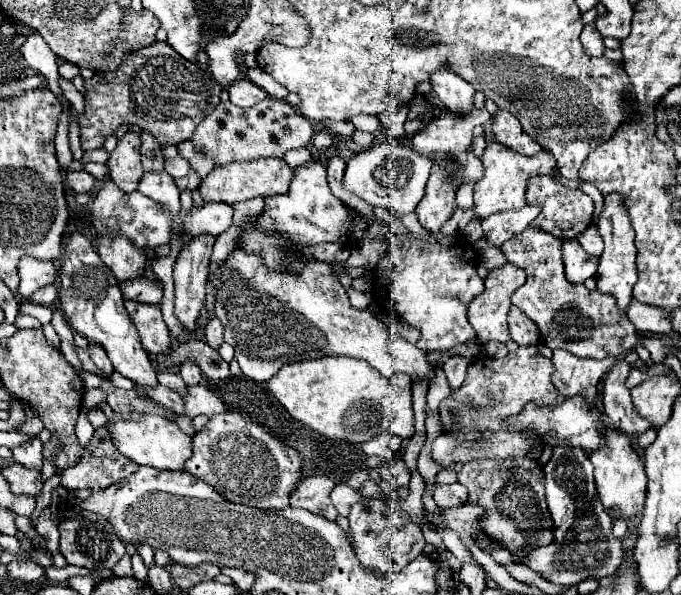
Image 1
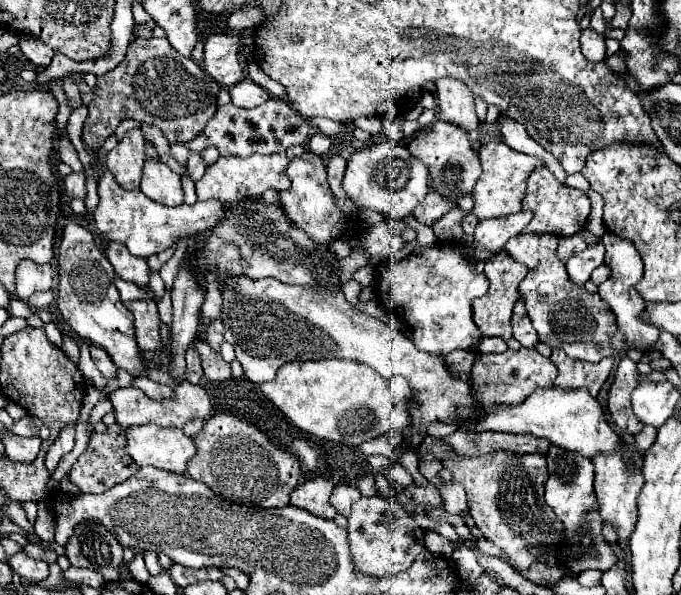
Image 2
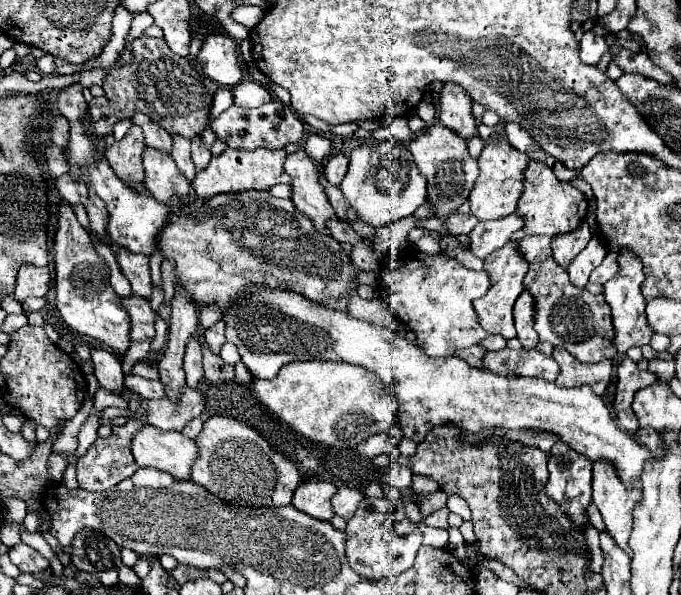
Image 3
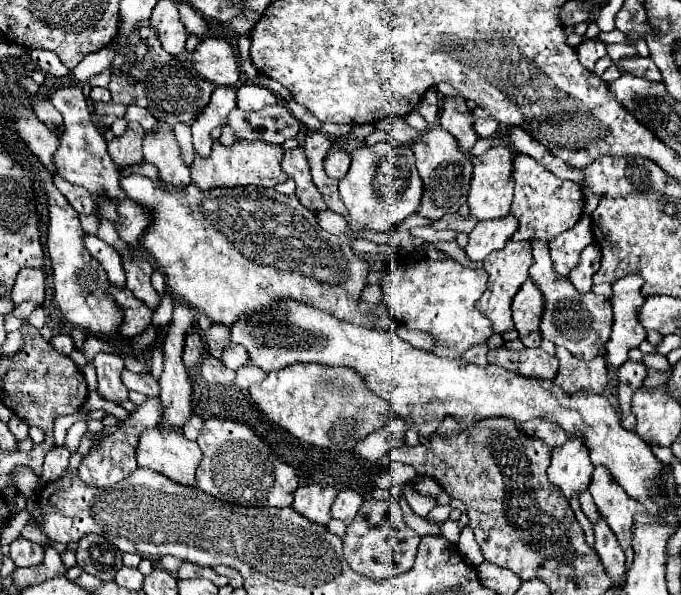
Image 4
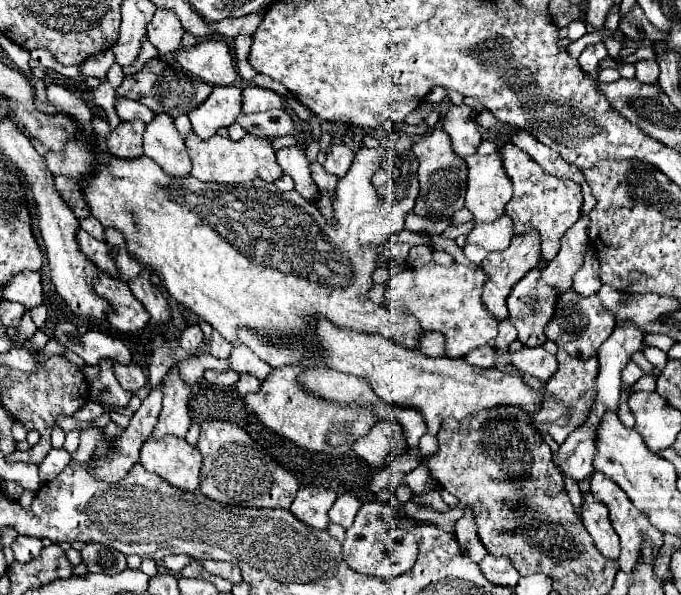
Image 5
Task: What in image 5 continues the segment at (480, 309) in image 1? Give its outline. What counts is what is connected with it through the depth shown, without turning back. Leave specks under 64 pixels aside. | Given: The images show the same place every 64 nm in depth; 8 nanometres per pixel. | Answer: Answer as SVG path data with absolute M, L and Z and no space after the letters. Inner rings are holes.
M526 230L520 236L514 236L510 242L510 248L498 254L488 254L482 262L482 270L486 272L486 282L484 282L484 290L482 290L482 302L486 304L486 308L490 310L490 314L496 320L508 318L508 310L506 310L506 296L510 294L510 286L514 286L514 282L518 282L518 278L522 278L522 274L526 274L526 270L534 268L540 262L540 234L538 230Z

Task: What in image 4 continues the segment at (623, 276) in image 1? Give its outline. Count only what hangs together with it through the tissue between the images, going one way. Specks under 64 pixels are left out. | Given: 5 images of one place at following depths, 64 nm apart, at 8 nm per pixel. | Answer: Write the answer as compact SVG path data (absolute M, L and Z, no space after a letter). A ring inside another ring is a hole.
M626 276L612 284L614 298L614 328L612 336L606 342L606 368L608 368L608 386L618 384L618 368L628 360L628 352L632 348L638 348L646 340L646 330L640 326L638 318L634 318L634 310L644 302L644 296L640 294L642 278L640 276Z

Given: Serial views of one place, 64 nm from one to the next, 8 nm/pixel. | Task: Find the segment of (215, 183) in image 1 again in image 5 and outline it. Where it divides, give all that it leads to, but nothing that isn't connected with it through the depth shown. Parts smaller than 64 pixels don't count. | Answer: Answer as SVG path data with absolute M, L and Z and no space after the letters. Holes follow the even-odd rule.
M194 132L186 136L186 146L190 150L192 158L192 176L202 180L202 182L224 182L224 184L234 184L234 182L250 182L254 178L264 178L268 182L274 182L276 178L282 176L282 168L276 162L276 152L266 138L258 138L254 134L246 134L242 140L230 140L230 138L220 138L218 134L202 140Z

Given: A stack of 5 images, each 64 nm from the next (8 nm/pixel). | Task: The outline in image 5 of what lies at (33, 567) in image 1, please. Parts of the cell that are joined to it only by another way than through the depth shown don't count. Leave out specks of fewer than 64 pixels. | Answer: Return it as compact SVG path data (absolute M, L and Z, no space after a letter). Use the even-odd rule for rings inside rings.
M18 536L12 544L12 550L14 550L14 558L18 562L30 562L30 560L38 558L38 554L42 550L42 542L40 542L40 538Z

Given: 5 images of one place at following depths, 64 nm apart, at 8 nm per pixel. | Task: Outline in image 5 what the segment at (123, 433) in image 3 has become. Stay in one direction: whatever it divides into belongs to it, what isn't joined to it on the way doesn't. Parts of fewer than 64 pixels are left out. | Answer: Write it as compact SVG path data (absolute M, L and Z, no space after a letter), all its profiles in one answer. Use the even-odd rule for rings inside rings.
M162 384L142 400L142 406L134 412L130 426L122 436L116 438L112 452L98 462L94 474L106 482L116 482L138 462L142 444L150 438L162 406Z

